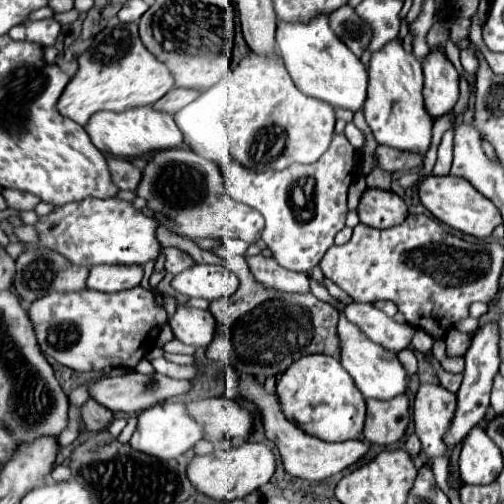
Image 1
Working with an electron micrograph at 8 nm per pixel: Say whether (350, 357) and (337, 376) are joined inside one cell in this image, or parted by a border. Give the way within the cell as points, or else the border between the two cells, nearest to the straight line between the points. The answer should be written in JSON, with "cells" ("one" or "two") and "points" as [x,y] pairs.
{"cells":"two","points":[[340,360],[345,371],[349,373],[350,378],[353,378],[354,386],[357,386],[357,389],[366,400]]}

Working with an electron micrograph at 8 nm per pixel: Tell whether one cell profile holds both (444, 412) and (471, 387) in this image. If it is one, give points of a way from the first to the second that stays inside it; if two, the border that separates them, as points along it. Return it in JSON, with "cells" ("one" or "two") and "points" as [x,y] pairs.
{"cells":"two","points":[[448,455],[448,443],[444,438],[452,427],[453,417],[455,417],[455,411],[458,407],[456,394]]}

